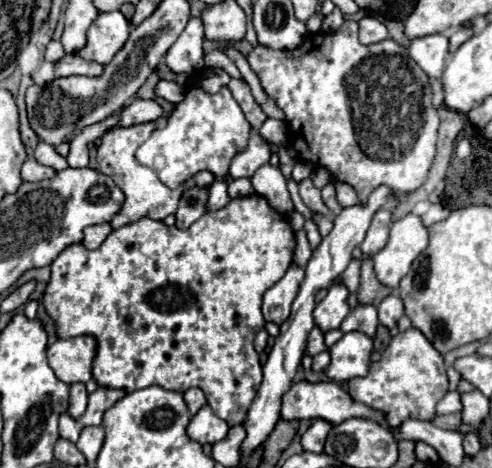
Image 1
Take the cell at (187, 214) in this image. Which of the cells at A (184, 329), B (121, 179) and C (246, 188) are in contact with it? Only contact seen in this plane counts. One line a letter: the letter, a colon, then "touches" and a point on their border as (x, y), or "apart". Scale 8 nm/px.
A: touches (191, 223)
B: touches (186, 190)
C: apart

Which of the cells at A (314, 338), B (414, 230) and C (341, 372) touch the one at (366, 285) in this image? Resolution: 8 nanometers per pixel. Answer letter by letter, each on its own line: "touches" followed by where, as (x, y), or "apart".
A: apart
B: touches (377, 277)
C: apart

